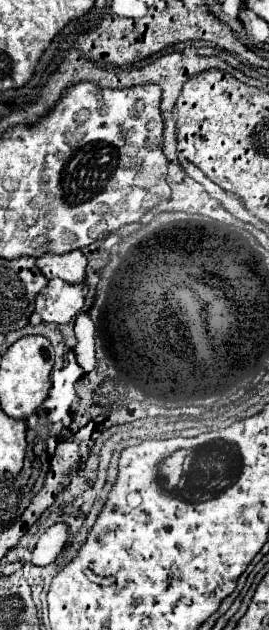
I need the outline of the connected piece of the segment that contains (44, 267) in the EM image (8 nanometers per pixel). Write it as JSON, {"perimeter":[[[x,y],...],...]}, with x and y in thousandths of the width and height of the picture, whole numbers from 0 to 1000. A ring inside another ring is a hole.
{"perimeter":[[[260,398],[238,405],[164,405],[134,411],[141,427],[171,443],[230,443],[268,452],[305,452],[320,437],[320,408],[305,398]]]}

